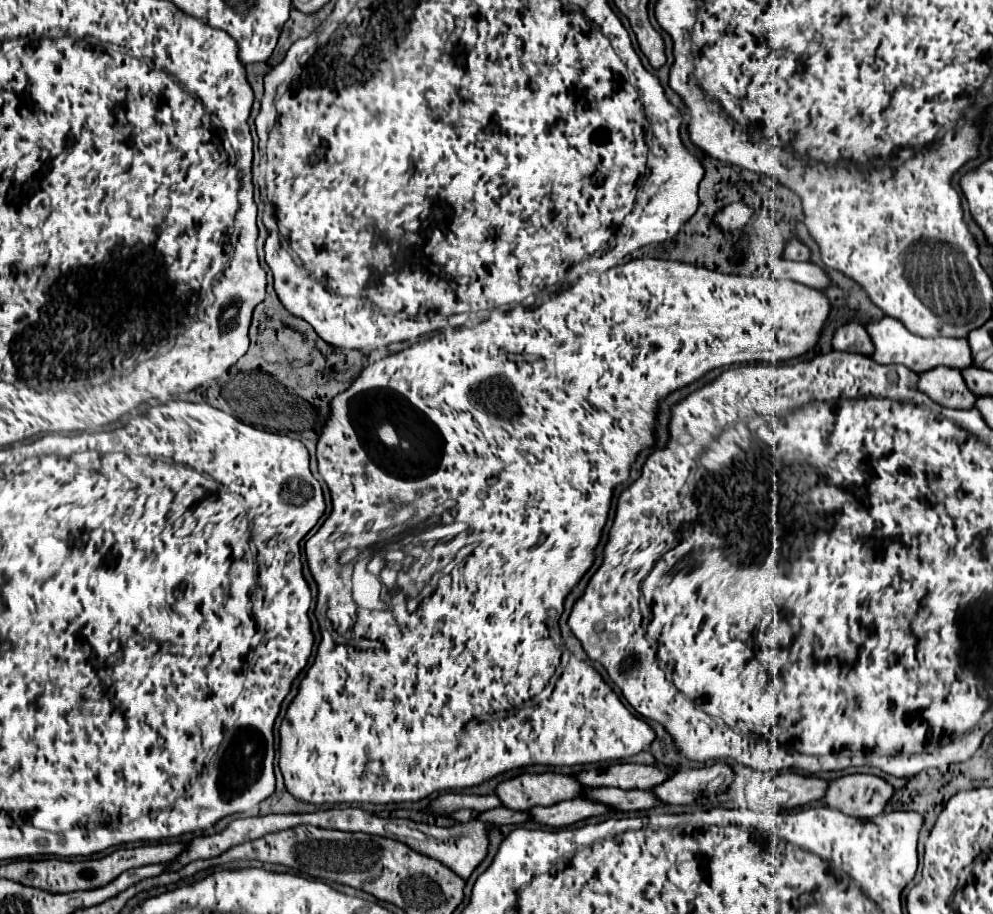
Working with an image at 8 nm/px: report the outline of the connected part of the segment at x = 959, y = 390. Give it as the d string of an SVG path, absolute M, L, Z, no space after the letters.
M935 367L919 375L917 387L949 409L973 409L973 403L977 401L977 397L965 387L961 371L949 367Z

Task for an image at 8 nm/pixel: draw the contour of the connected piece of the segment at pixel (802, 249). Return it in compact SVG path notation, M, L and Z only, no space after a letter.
M791 239L791 241L785 245L783 255L785 255L785 259L791 259L791 261L809 261L811 251L809 251L809 247L803 245L799 239Z

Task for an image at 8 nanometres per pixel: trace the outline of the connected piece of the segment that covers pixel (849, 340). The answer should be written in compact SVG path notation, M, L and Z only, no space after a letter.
M847 323L841 329L837 329L833 337L833 349L847 351L847 353L859 353L859 355L873 355L873 341L869 339L869 333L859 323Z

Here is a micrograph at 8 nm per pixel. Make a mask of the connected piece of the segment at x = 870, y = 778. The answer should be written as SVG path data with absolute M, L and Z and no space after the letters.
M845 775L837 781L831 781L825 803L833 809L839 809L851 817L871 819L873 815L883 813L887 801L893 797L895 789L891 783L877 775Z

